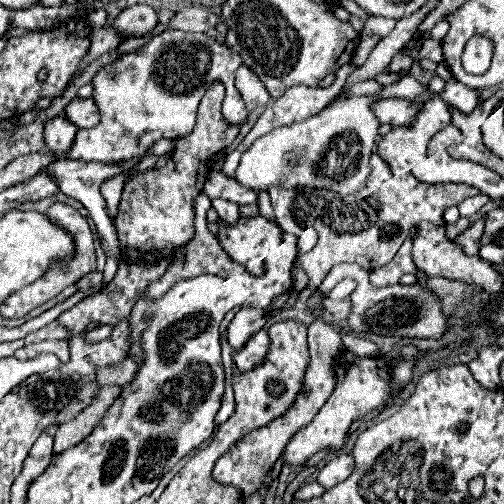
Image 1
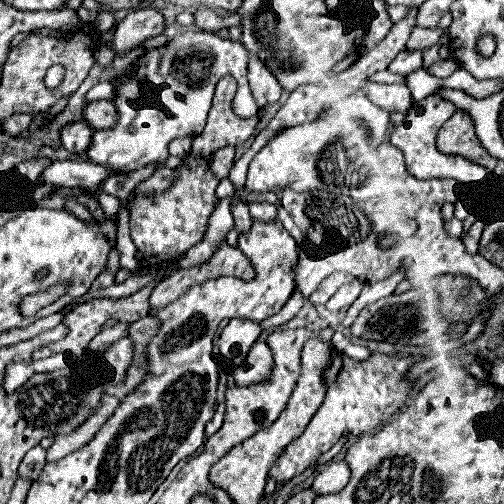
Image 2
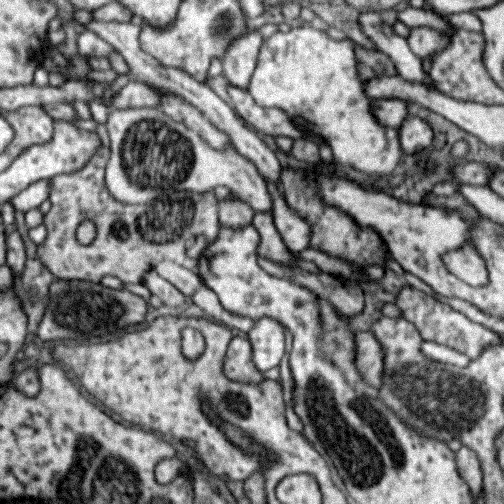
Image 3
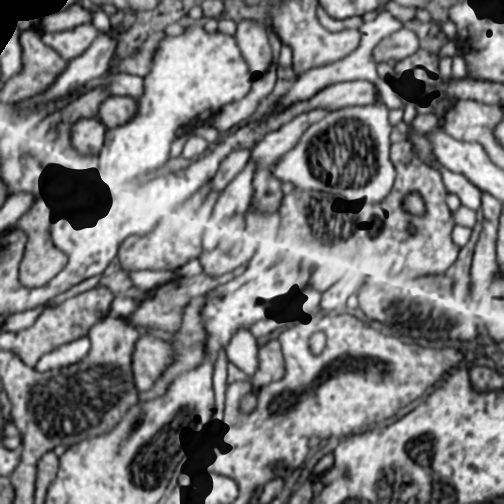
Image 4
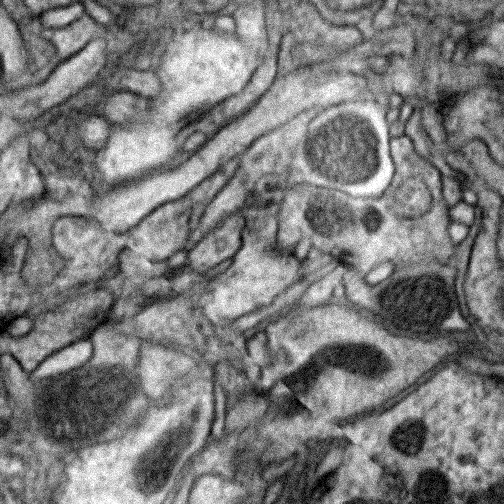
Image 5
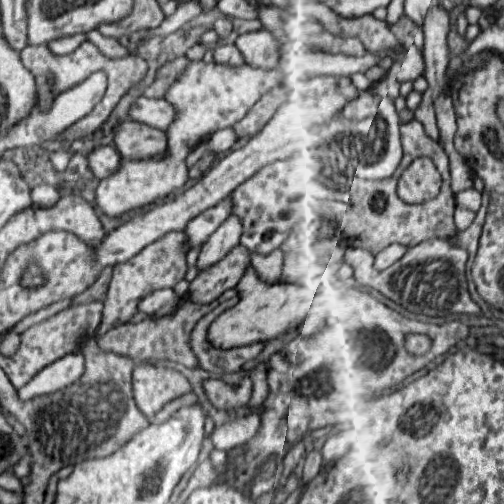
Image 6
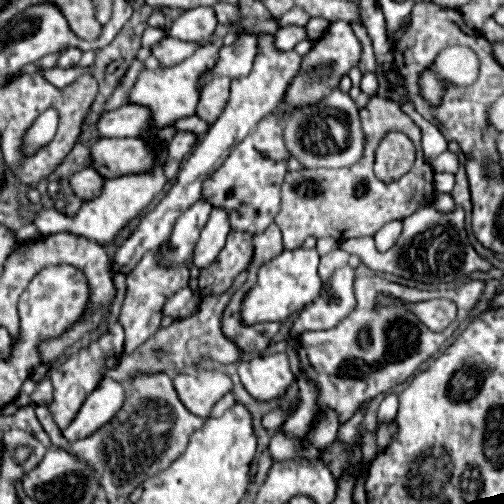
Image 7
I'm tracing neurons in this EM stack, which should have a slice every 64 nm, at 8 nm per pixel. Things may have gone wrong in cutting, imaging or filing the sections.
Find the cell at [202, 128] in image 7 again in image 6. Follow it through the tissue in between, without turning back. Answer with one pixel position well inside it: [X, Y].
[223, 142]

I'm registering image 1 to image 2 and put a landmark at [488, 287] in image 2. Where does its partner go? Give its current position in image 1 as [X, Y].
[498, 287]

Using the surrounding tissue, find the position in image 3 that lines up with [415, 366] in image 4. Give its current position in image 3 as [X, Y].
[93, 364]

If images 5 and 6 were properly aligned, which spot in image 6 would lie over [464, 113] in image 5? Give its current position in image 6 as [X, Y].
[473, 98]

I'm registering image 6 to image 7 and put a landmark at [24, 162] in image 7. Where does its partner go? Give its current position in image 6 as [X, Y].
[57, 122]

